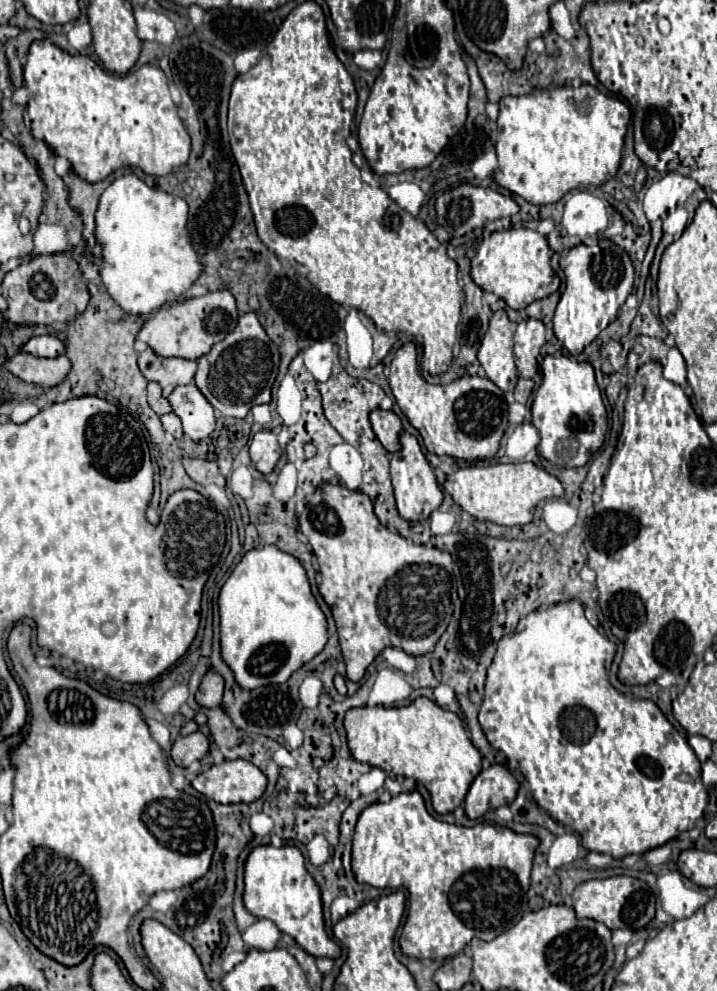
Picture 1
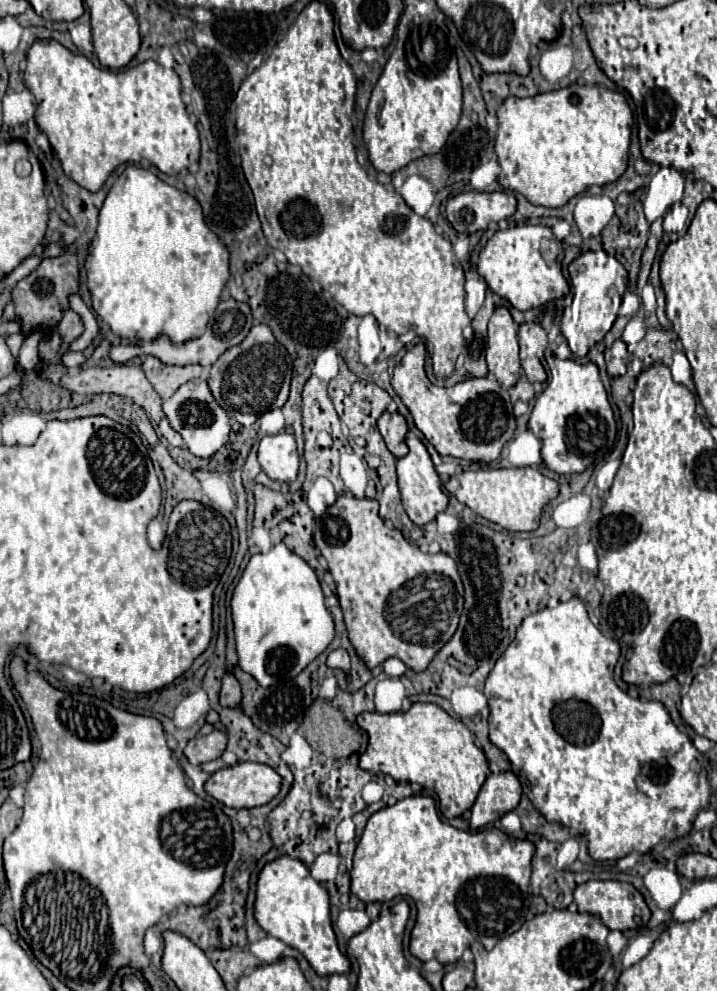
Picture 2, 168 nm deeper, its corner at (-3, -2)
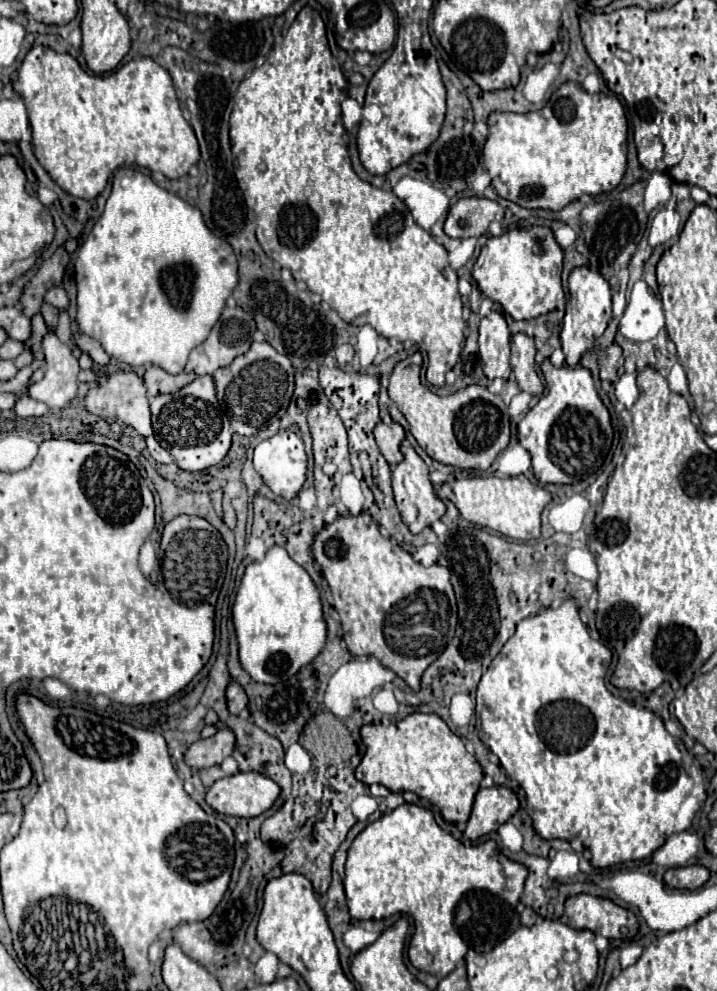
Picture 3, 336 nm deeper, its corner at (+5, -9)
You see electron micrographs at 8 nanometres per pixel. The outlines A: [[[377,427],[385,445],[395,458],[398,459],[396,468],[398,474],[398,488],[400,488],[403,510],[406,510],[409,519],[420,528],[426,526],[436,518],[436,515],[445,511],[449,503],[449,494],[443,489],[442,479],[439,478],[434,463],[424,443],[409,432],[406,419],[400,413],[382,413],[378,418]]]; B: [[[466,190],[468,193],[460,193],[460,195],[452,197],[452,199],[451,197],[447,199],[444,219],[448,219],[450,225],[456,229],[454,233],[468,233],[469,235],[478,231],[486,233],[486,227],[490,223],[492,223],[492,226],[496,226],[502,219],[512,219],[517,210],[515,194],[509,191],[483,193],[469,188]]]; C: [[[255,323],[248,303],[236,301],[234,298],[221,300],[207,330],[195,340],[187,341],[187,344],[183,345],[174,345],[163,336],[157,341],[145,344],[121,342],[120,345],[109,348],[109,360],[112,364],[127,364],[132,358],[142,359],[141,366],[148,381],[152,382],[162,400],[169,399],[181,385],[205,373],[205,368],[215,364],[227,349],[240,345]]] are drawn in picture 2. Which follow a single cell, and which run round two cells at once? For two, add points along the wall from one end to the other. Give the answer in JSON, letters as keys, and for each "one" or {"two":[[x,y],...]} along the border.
{"A":{"two":[[409,432],[404,440],[408,449],[407,452],[398,459]]},"B":"one","C":{"two":[[141,358],[145,355],[153,355],[167,364],[184,365],[199,363],[205,367]]}}

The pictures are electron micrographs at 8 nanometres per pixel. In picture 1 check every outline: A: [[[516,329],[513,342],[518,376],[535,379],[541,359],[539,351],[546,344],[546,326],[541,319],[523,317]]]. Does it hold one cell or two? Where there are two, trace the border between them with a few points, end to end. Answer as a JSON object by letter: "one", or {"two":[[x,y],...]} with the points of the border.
{"A":"one"}

